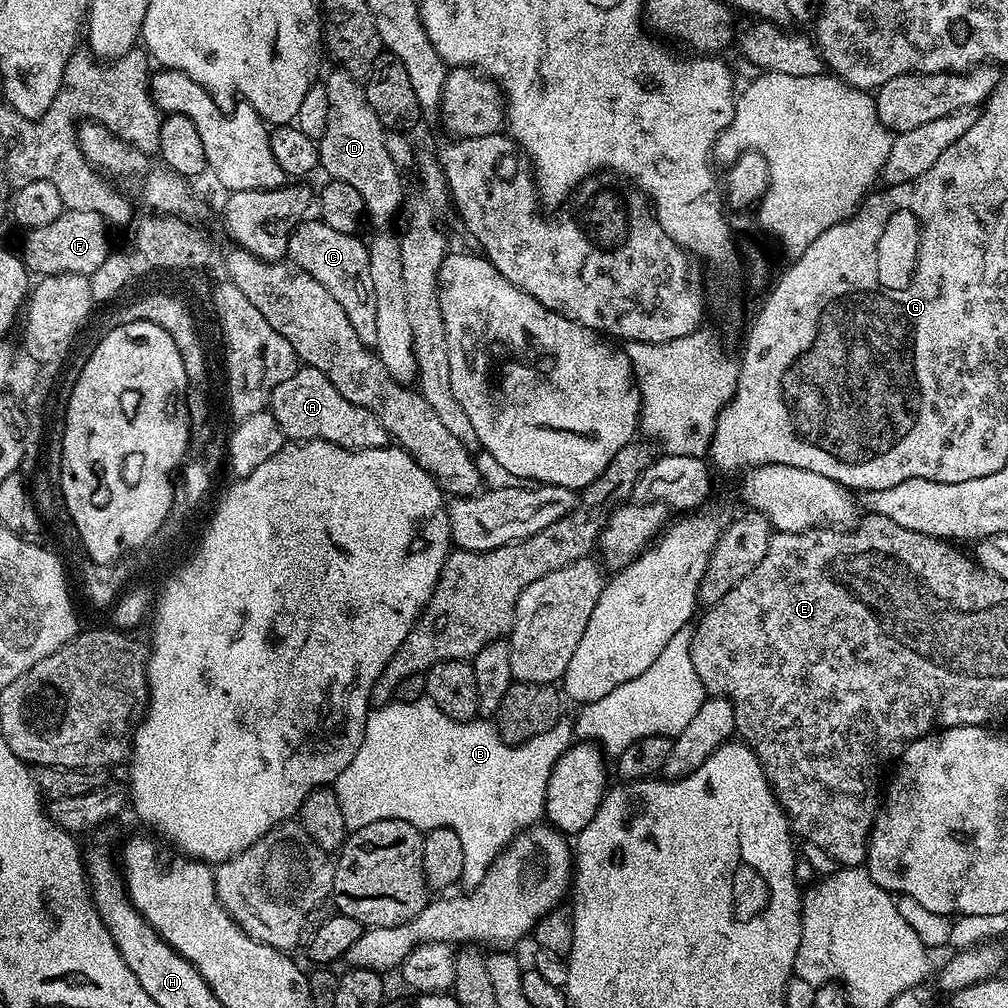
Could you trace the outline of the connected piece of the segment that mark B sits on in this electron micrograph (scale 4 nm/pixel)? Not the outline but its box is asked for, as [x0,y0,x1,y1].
[334,698,573,890]

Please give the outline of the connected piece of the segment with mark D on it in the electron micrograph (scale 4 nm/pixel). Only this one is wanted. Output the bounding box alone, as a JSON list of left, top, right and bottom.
[318,71,405,226]

